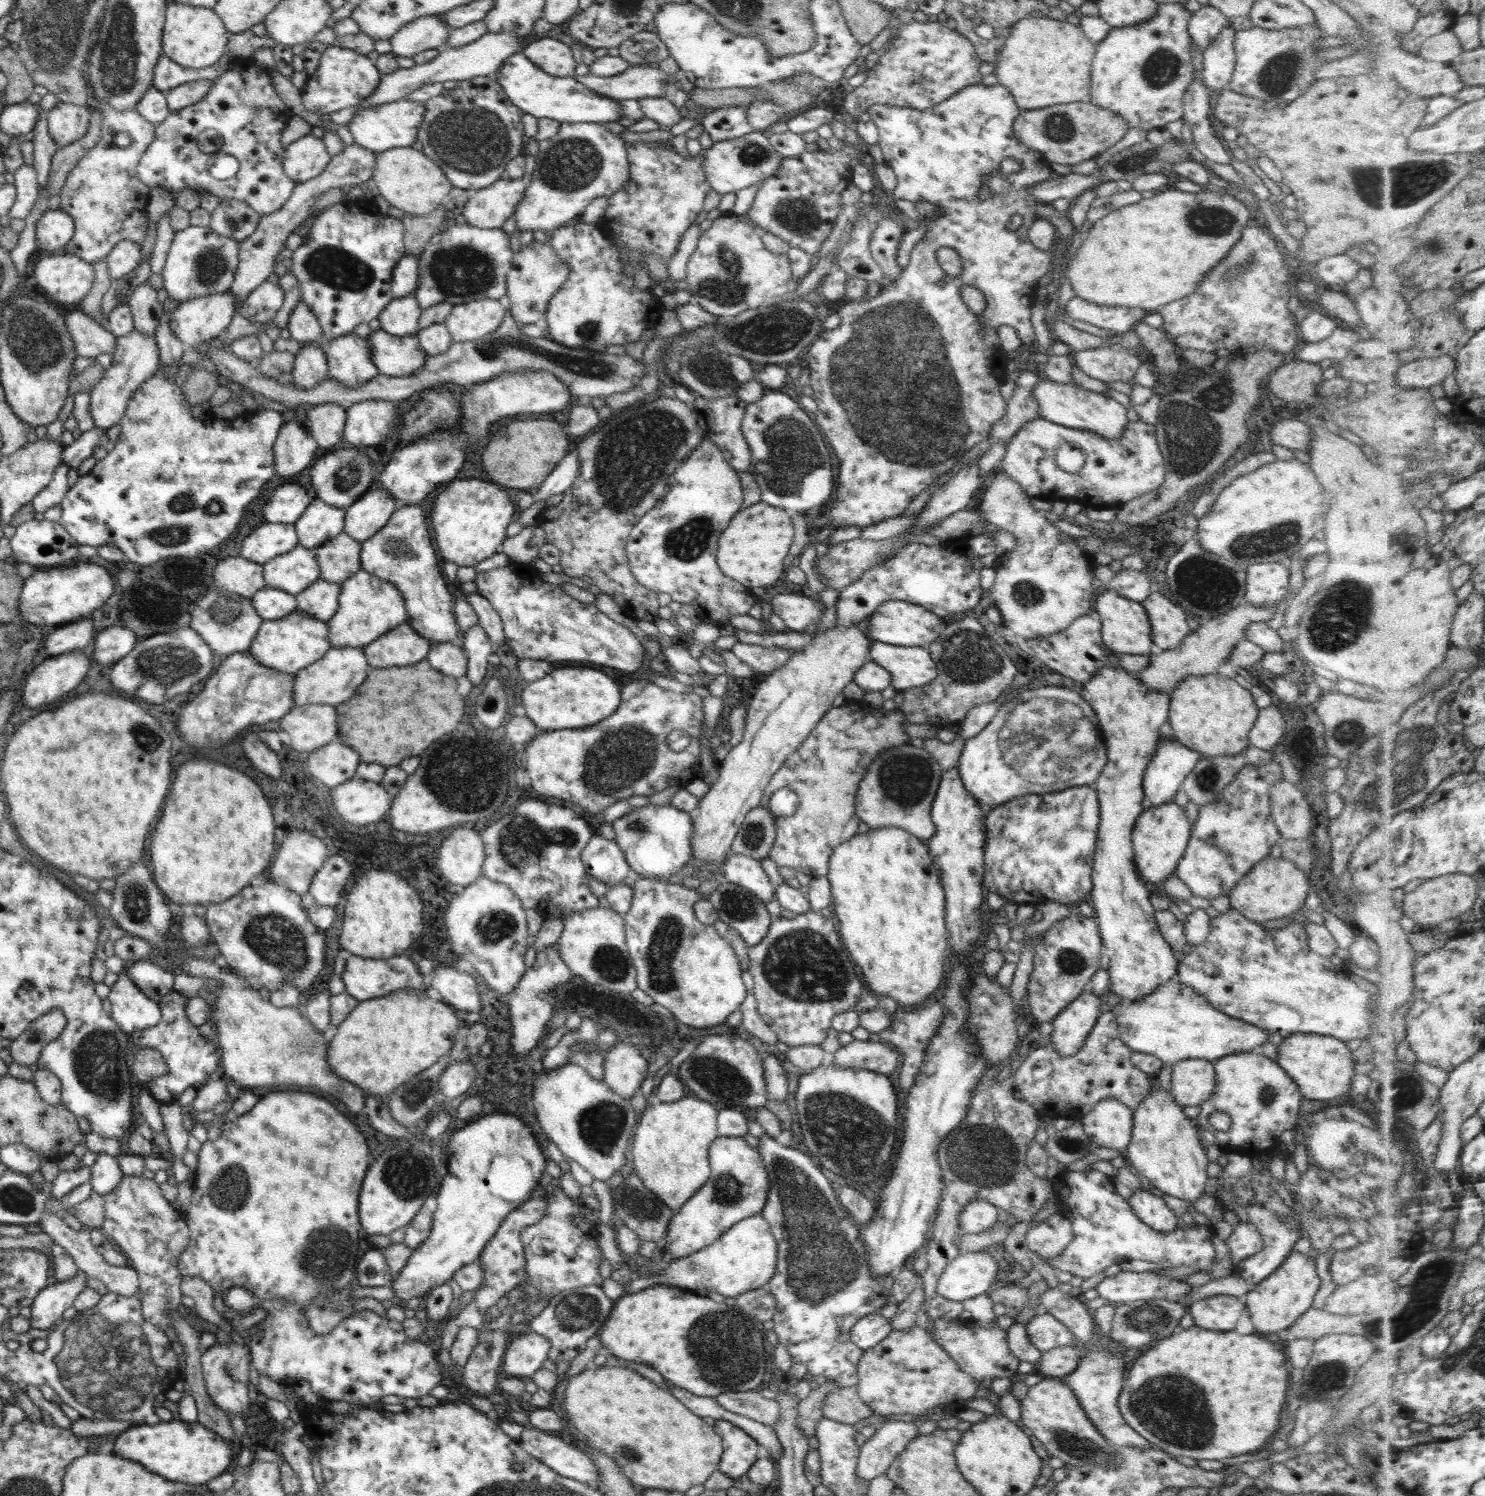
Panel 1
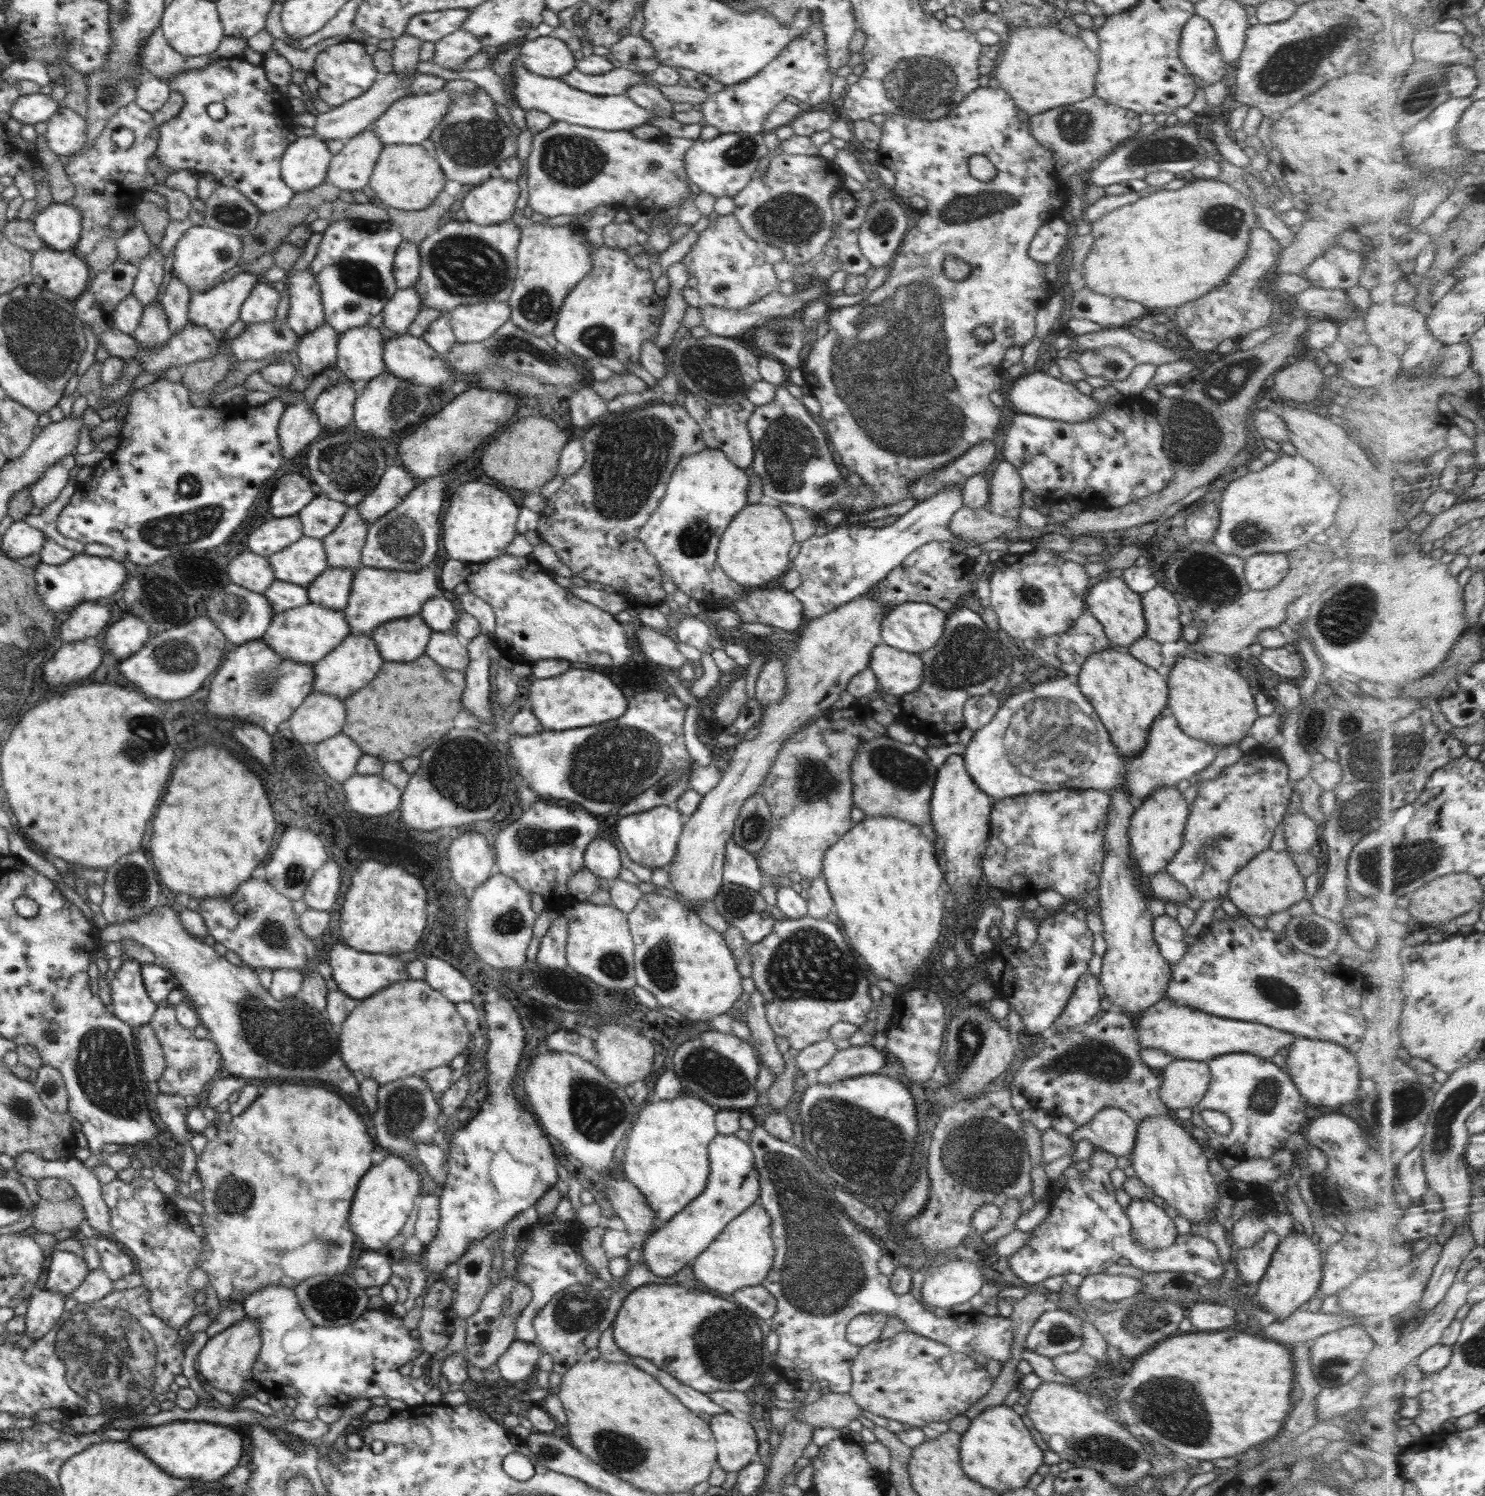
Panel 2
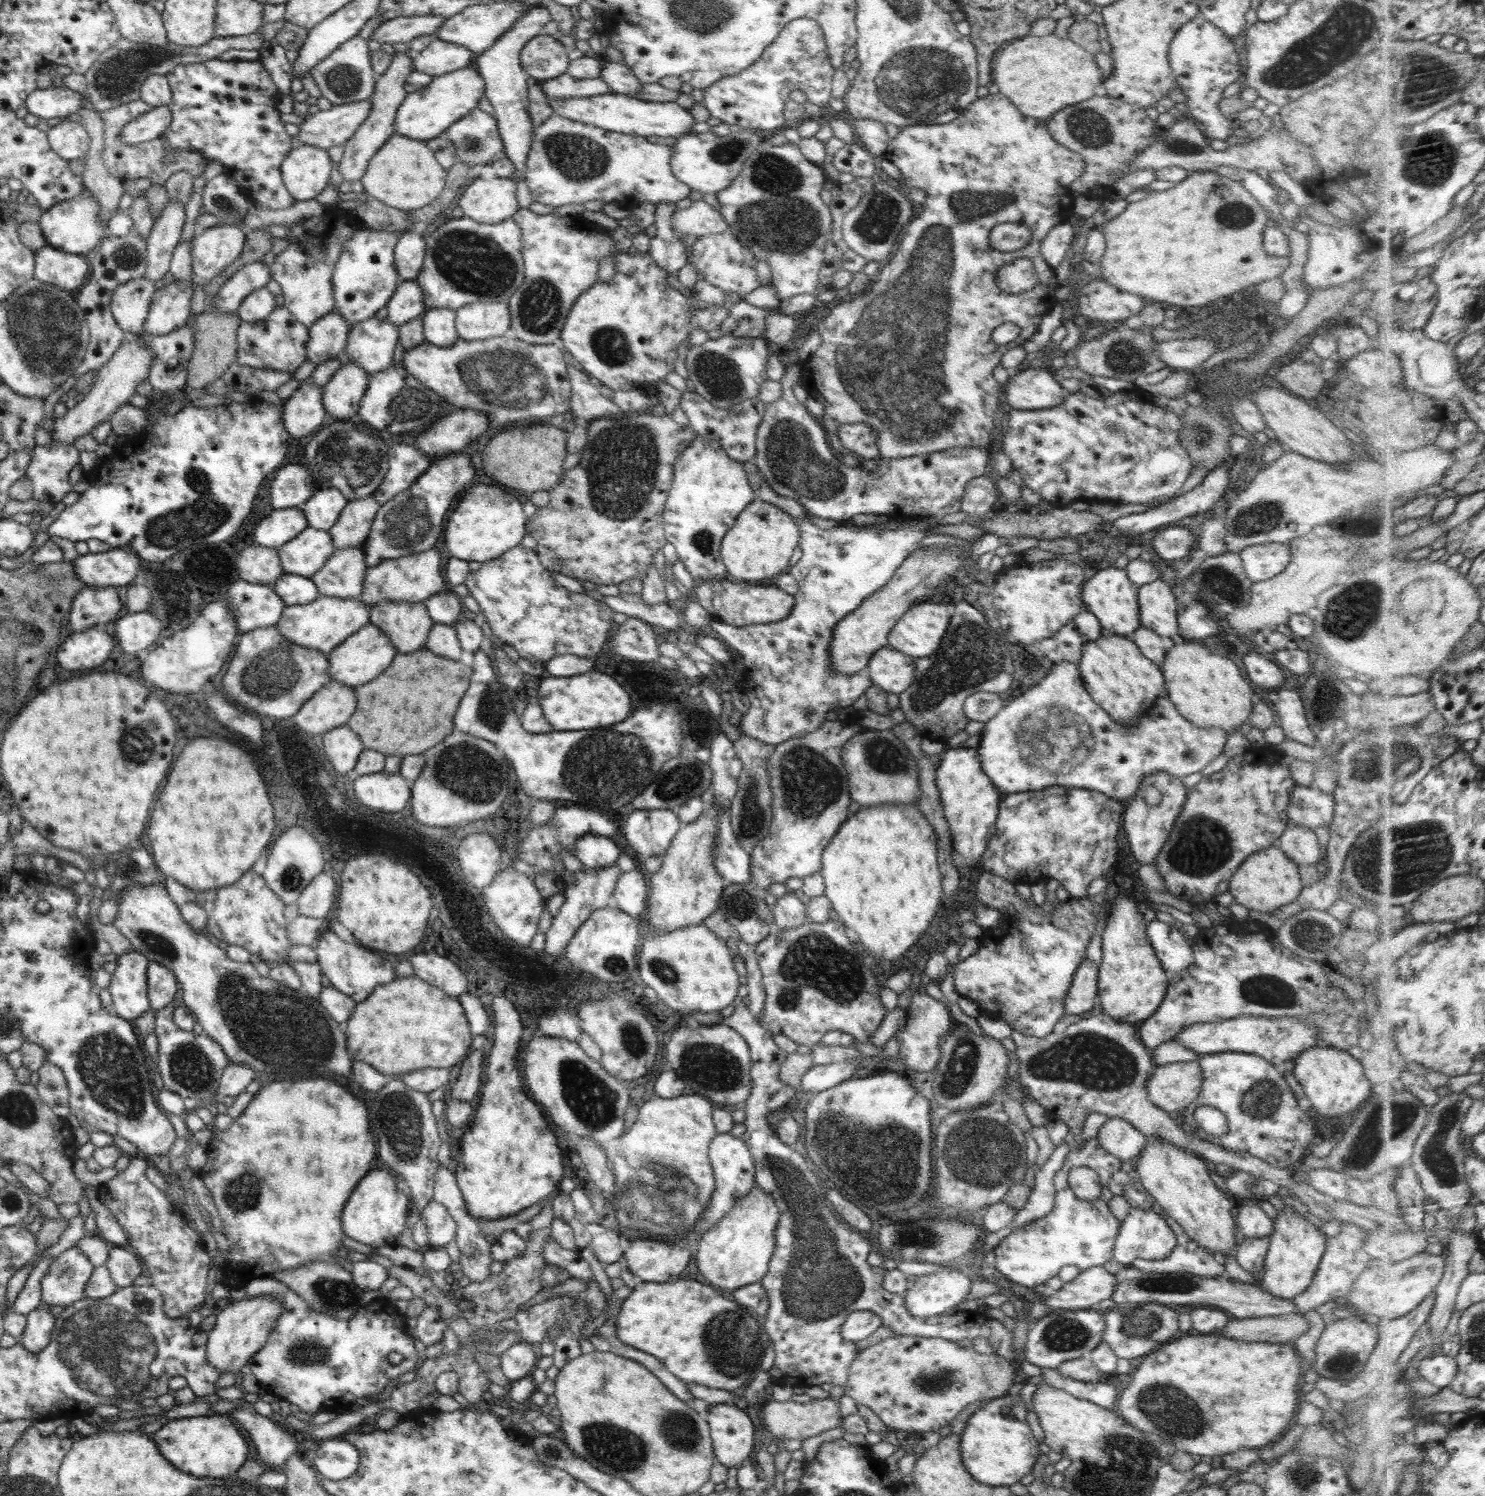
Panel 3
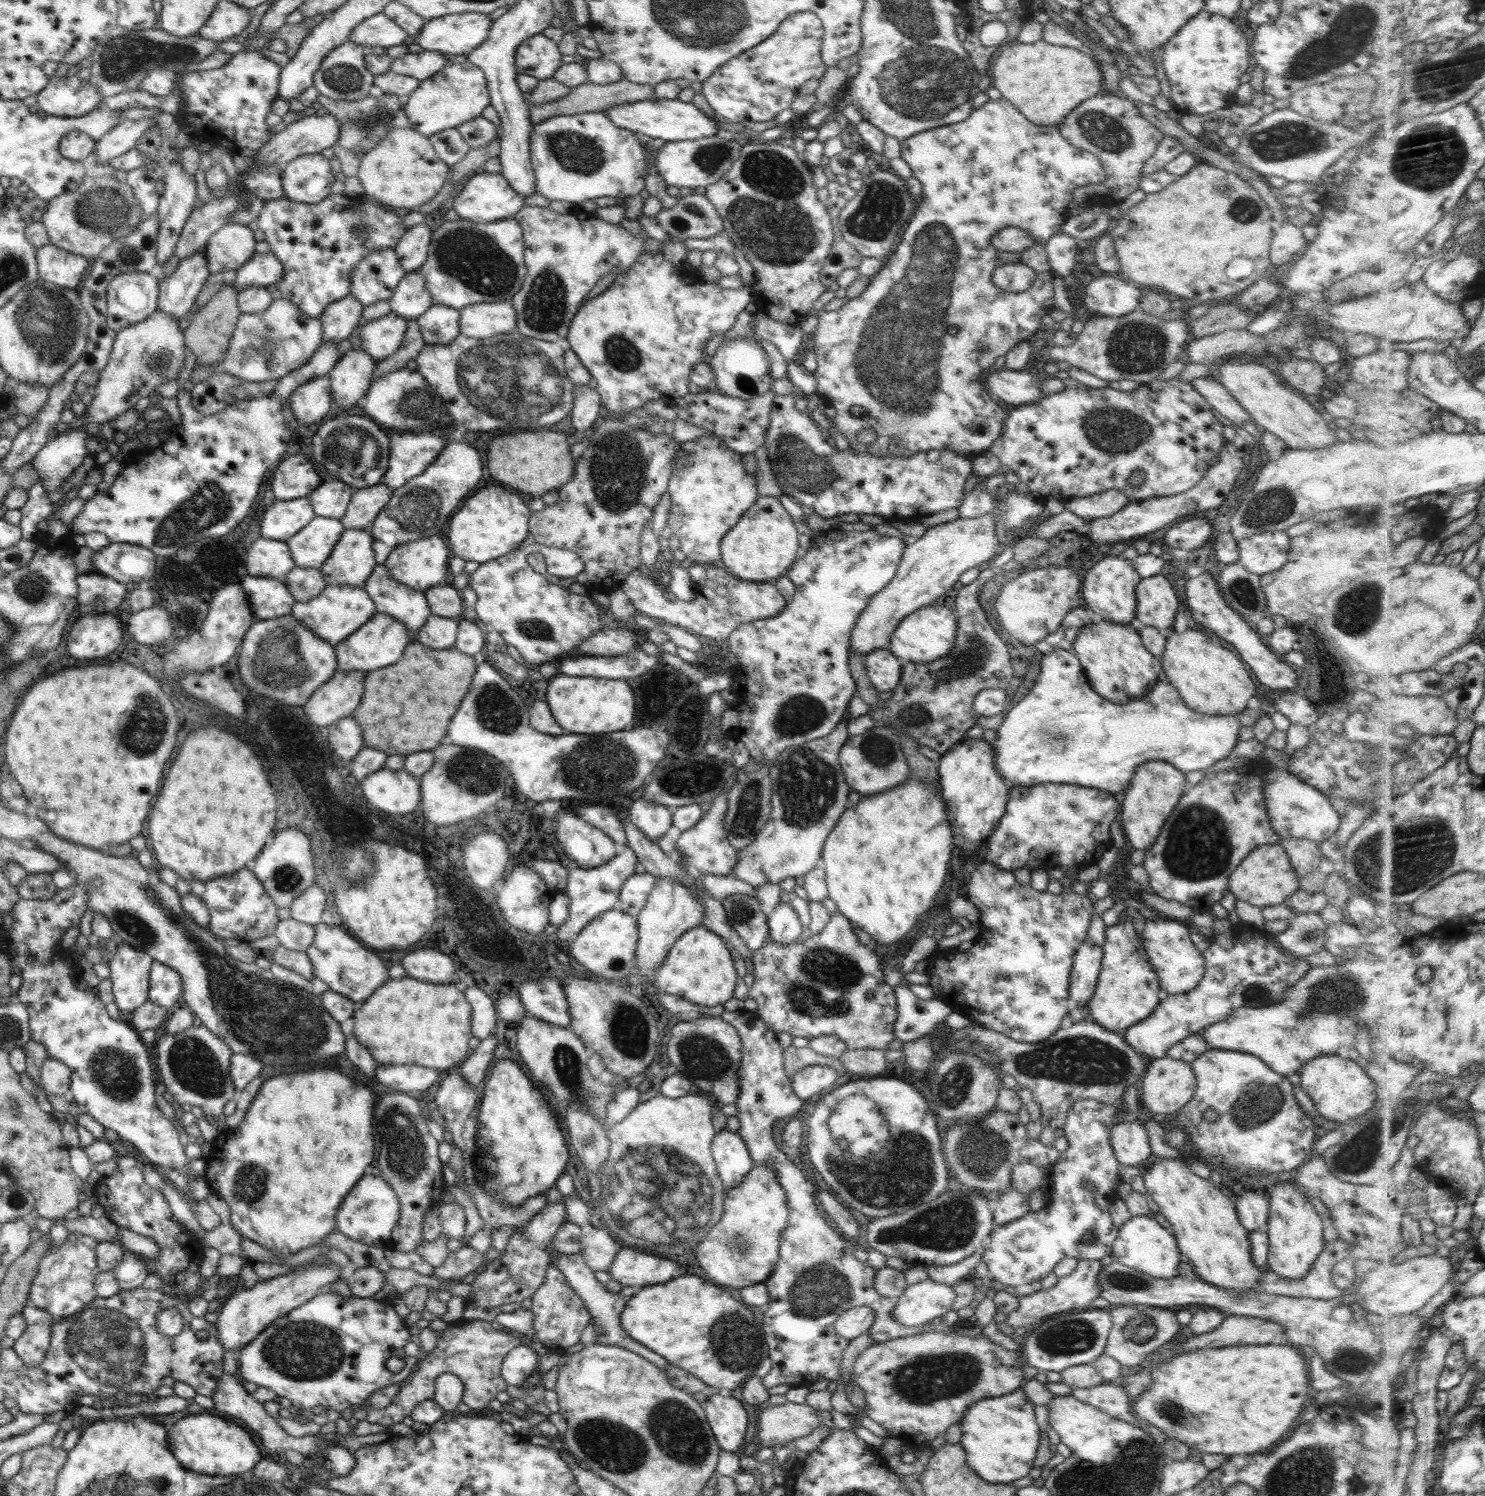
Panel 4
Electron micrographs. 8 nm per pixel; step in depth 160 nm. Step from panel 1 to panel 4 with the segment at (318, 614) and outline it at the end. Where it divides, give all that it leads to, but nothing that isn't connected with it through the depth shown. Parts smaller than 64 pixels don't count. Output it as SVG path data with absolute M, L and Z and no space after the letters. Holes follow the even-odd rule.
M344 529L320 570L327 585L364 588L376 565L373 538L368 529Z

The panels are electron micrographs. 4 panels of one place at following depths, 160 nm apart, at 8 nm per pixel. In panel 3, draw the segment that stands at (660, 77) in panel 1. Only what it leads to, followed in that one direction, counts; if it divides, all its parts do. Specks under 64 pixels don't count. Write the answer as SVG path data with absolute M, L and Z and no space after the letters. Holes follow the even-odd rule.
M567 73L543 81L542 88L548 98L584 98L612 92L600 77L574 78Z

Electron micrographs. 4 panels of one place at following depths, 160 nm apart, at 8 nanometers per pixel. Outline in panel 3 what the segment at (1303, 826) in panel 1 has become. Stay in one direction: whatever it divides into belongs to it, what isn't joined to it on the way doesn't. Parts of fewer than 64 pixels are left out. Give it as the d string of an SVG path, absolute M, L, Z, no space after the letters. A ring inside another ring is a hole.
M1288 826L1281 834L1277 845L1297 865L1317 864L1323 860L1323 849L1316 834L1308 828Z

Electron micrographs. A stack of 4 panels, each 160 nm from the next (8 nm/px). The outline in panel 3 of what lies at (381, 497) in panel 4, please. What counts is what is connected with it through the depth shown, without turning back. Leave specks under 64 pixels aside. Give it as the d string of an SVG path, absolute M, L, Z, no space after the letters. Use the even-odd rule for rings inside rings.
M372 495L361 499L348 499L341 516L328 530L334 550L346 550L356 546L362 548L378 509L379 502Z

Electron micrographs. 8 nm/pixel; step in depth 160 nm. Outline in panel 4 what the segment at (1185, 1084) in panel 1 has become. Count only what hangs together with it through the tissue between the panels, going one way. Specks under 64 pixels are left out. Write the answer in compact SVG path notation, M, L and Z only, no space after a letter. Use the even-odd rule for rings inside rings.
M1168 1055L1151 1059L1139 1085L1140 1105L1154 1114L1174 1114L1194 1096L1196 1085L1189 1062Z

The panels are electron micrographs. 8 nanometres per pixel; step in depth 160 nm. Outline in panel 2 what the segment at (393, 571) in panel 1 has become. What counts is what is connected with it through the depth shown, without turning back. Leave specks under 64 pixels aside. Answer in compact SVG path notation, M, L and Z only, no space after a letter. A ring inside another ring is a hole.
M453 472L423 480L398 504L396 509L368 524L361 564L386 570L417 571L433 566L441 534L440 516L444 508L446 488L454 480ZM444 596L429 598L418 615L434 632L448 633L456 622L456 608L452 601Z

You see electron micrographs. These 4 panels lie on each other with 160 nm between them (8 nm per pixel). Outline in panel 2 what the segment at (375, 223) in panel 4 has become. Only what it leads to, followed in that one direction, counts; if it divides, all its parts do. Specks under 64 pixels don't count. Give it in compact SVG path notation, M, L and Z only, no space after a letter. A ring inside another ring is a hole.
M312 269L294 271L284 276L284 282L289 292L287 325L299 337L312 333L325 323L324 305Z

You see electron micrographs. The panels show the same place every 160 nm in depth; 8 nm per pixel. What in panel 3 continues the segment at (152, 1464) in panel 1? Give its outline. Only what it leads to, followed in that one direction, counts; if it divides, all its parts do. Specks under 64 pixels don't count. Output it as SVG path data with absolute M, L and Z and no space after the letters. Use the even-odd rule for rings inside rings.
M208 1415L169 1420L151 1435L162 1456L178 1470L200 1478L226 1478L247 1461L248 1446L228 1415Z

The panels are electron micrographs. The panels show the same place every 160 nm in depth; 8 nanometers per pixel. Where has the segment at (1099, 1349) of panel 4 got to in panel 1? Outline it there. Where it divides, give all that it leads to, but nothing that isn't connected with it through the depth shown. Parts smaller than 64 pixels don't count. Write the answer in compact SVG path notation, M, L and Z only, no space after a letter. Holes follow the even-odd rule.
M1048 1313L1033 1316L1025 1329L1030 1342L1042 1352L1058 1346L1076 1345L1075 1336L1068 1327Z

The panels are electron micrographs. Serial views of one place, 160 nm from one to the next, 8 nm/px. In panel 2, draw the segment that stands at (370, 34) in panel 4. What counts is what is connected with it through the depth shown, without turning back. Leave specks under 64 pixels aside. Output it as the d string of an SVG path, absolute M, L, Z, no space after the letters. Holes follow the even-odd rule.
M446 9L415 14L410 18L403 34L435 43L460 29L470 11L470 9Z

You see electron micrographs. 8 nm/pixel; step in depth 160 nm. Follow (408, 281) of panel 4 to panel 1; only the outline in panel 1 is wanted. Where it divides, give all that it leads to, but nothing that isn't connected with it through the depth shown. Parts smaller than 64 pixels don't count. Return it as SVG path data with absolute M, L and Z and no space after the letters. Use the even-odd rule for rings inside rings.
M412 295L393 299L377 316L380 328L388 334L407 336L418 332L421 308Z

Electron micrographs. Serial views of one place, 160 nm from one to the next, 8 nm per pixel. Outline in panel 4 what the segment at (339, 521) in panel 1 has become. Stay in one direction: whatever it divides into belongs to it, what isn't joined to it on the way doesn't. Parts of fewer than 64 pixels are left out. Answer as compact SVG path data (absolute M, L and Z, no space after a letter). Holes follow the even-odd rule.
M340 480L320 483L307 497L315 516L342 519L354 488Z

